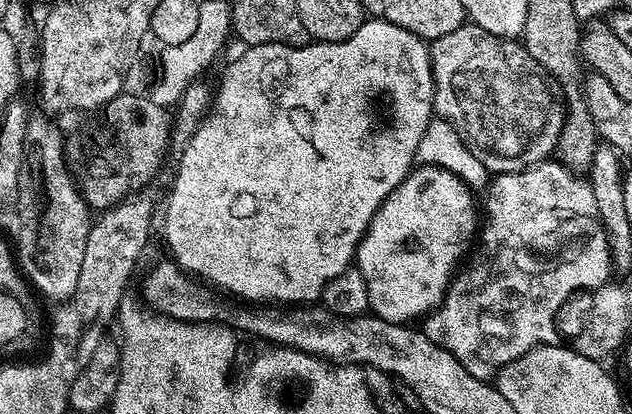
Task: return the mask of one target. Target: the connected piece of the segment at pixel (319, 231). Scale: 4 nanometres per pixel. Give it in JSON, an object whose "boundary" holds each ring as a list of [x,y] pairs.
{"boundary":[[[366,18],[363,19],[361,26],[356,30],[356,34],[352,34],[352,38],[340,42],[328,42],[327,44],[311,42],[304,45],[303,48],[293,48],[283,44],[265,44],[255,48],[247,47],[245,51],[246,53],[239,60],[234,60],[227,66],[226,73],[223,74],[218,88],[216,84],[216,95],[213,97],[212,107],[206,119],[199,124],[194,136],[181,149],[182,157],[178,160],[178,173],[174,176],[174,185],[171,186],[170,197],[166,200],[166,221],[162,224],[162,232],[166,235],[166,244],[170,247],[171,252],[169,252],[169,255],[174,263],[178,265],[181,271],[199,281],[205,282],[218,290],[223,288],[224,291],[239,296],[242,302],[250,306],[310,306],[321,301],[322,292],[328,286],[328,282],[332,282],[332,278],[340,278],[340,274],[344,274],[352,267],[358,254],[358,243],[364,238],[376,210],[380,210],[384,198],[388,198],[388,194],[392,194],[392,190],[396,190],[396,186],[400,186],[400,182],[404,182],[406,175],[415,167],[416,146],[420,146],[420,138],[424,138],[424,130],[428,130],[428,122],[435,115],[434,75],[430,65],[430,50],[427,41],[422,40],[416,34],[412,34],[387,20]]]}

